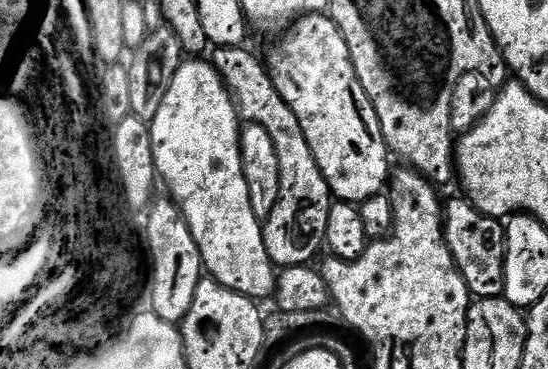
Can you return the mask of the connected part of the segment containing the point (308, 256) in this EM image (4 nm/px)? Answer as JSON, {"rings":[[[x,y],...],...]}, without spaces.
{"rings":[[[244,45],[218,46],[212,51],[211,61],[233,97],[238,115],[246,123],[267,128],[267,136],[275,144],[275,156],[279,156],[279,200],[275,200],[271,216],[263,223],[269,258],[277,268],[303,266],[312,263],[325,246],[327,212],[331,212],[335,199],[315,160],[315,152],[311,152],[311,144],[307,144],[307,136],[303,136],[299,116],[279,96],[268,65],[245,49]]]}

